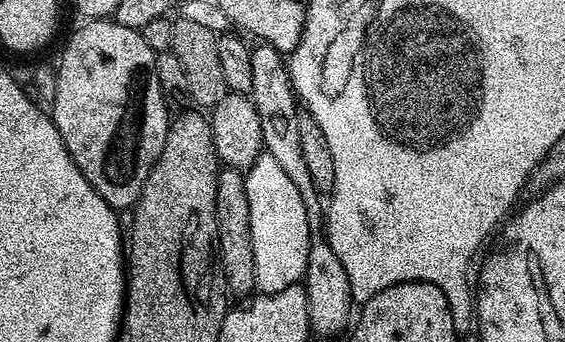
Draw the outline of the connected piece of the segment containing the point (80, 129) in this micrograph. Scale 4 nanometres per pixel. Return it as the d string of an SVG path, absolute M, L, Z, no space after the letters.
M87 20L82 23L84 26L80 30L75 30L71 34L71 39L67 42L67 47L63 50L63 55L59 58L57 73L55 76L55 87L57 96L55 103L51 105L50 116L55 122L57 132L61 132L61 140L65 140L65 148L69 156L73 156L73 164L81 168L81 176L93 184L93 188L103 199L111 205L111 209L116 212L123 212L123 209L134 207L141 196L141 188L153 168L153 164L161 156L161 148L165 148L165 136L169 125L169 113L167 114L168 99L163 93L163 89L157 84L157 72L155 71L155 55L157 51L150 47L144 40L142 33L133 28L125 28L113 20Z

